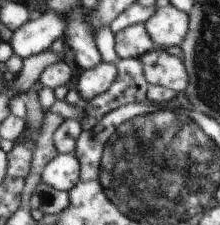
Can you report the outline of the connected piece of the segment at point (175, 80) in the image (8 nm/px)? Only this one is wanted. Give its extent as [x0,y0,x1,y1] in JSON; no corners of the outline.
[138,49,189,94]

